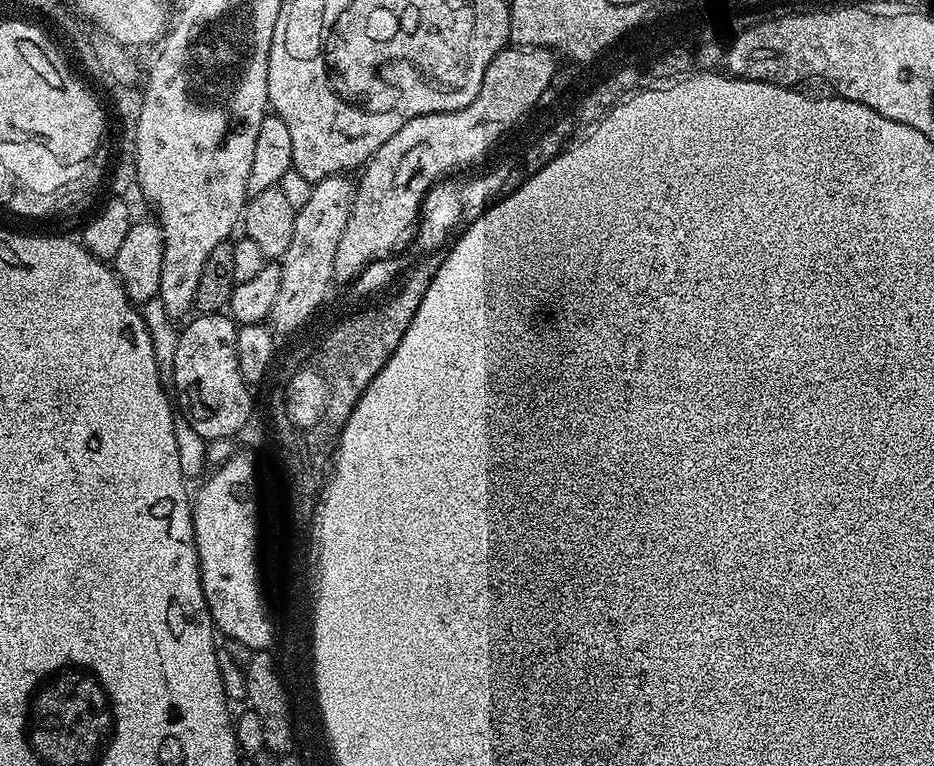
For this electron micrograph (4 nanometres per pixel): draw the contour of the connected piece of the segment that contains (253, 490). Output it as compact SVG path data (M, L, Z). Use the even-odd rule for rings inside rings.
M244 452L232 454L219 467L212 477L209 475L203 481L205 484L197 492L195 489L192 500L192 525L196 553L200 559L200 581L215 631L221 637L230 632L233 639L259 647L267 644L268 635L271 635L263 604L260 604L253 590L252 574L253 553L259 548L259 494L262 488L256 485L256 464Z

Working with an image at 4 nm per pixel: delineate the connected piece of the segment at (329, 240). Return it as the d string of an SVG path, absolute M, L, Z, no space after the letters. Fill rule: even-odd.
M341 174L315 181L306 206L296 209L294 235L290 238L292 246L286 248L288 257L284 262L284 281L278 286L278 298L274 298L270 317L270 322L286 333L308 316L320 296L328 296L328 286L334 280L334 250L338 250L338 238L342 238L346 218L352 209L354 184L348 179L347 175Z

